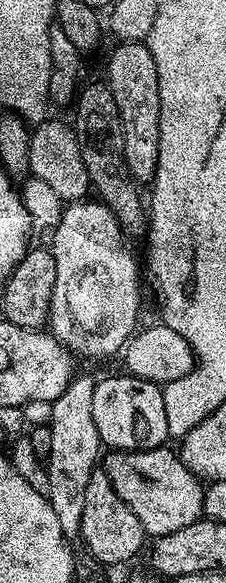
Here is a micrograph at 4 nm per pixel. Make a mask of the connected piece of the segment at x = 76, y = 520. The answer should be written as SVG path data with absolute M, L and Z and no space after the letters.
M72 377L65 391L52 401L52 417L49 422L53 435L53 447L45 459L49 475L47 498L57 514L57 523L68 535L78 534L81 527L81 510L85 505L85 487L89 487L89 475L101 461L101 442L97 435L97 423L93 423L93 391L96 378Z

